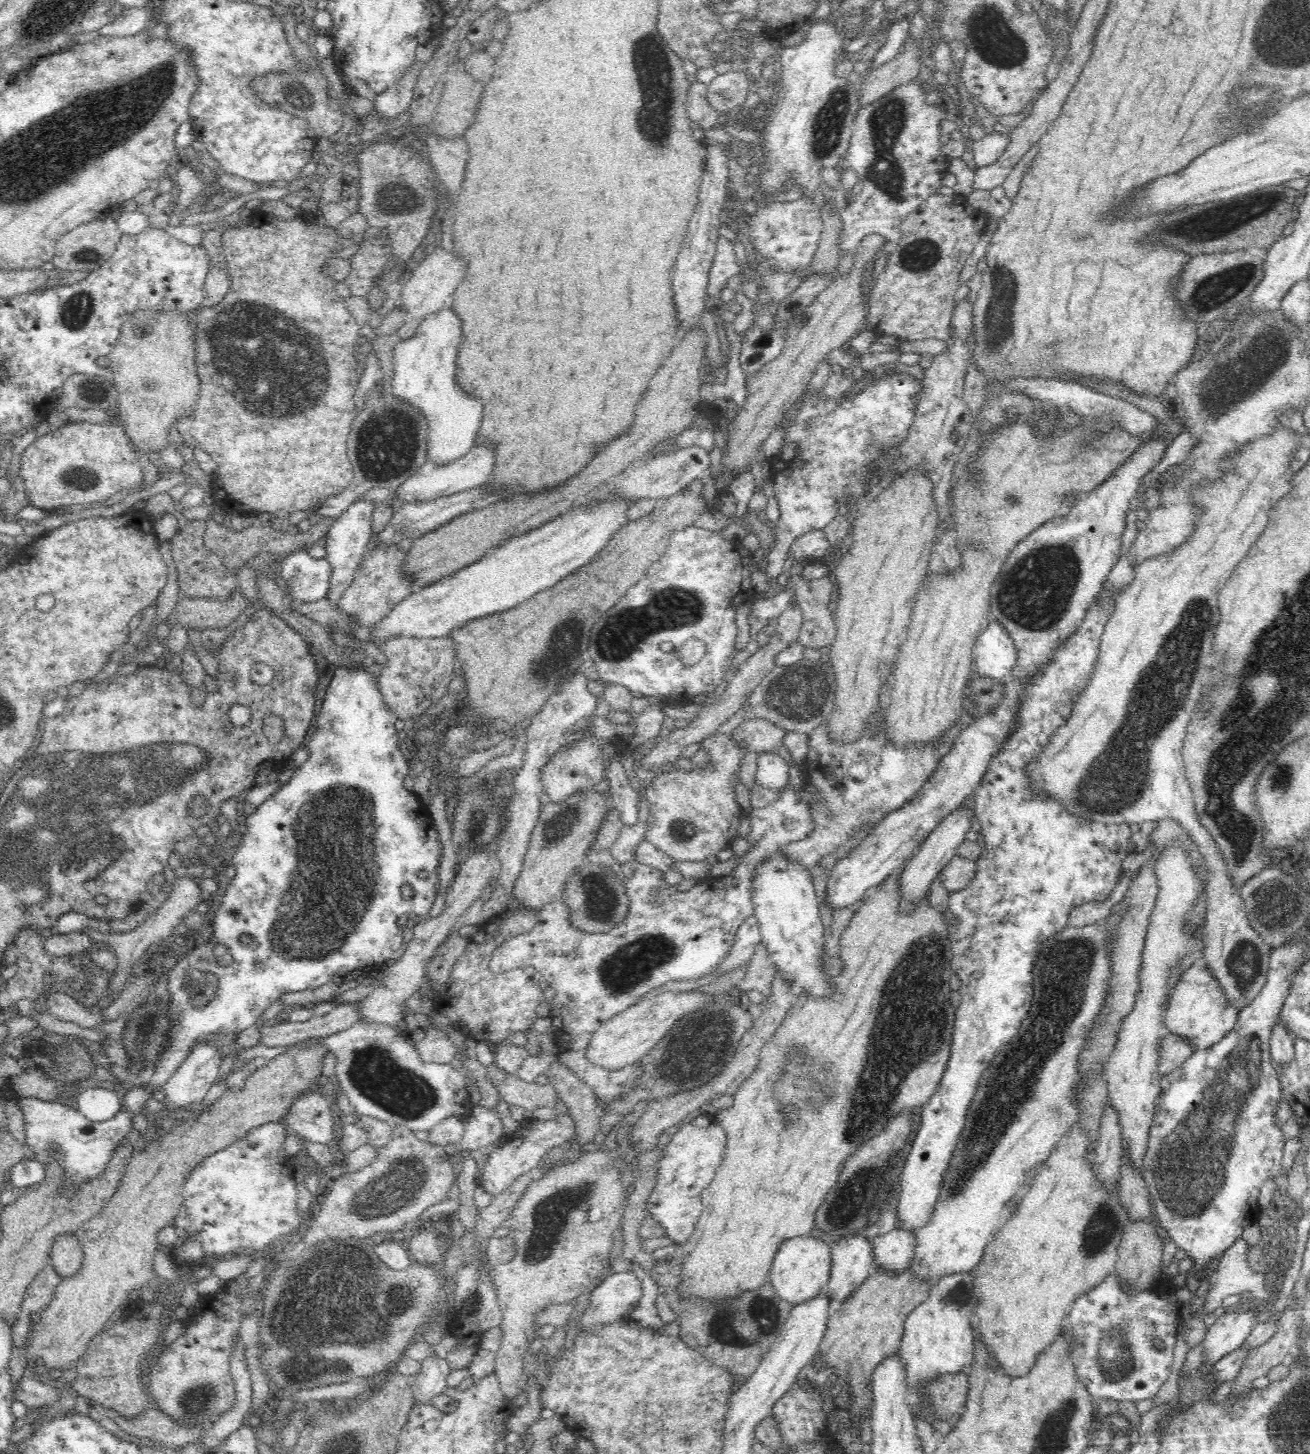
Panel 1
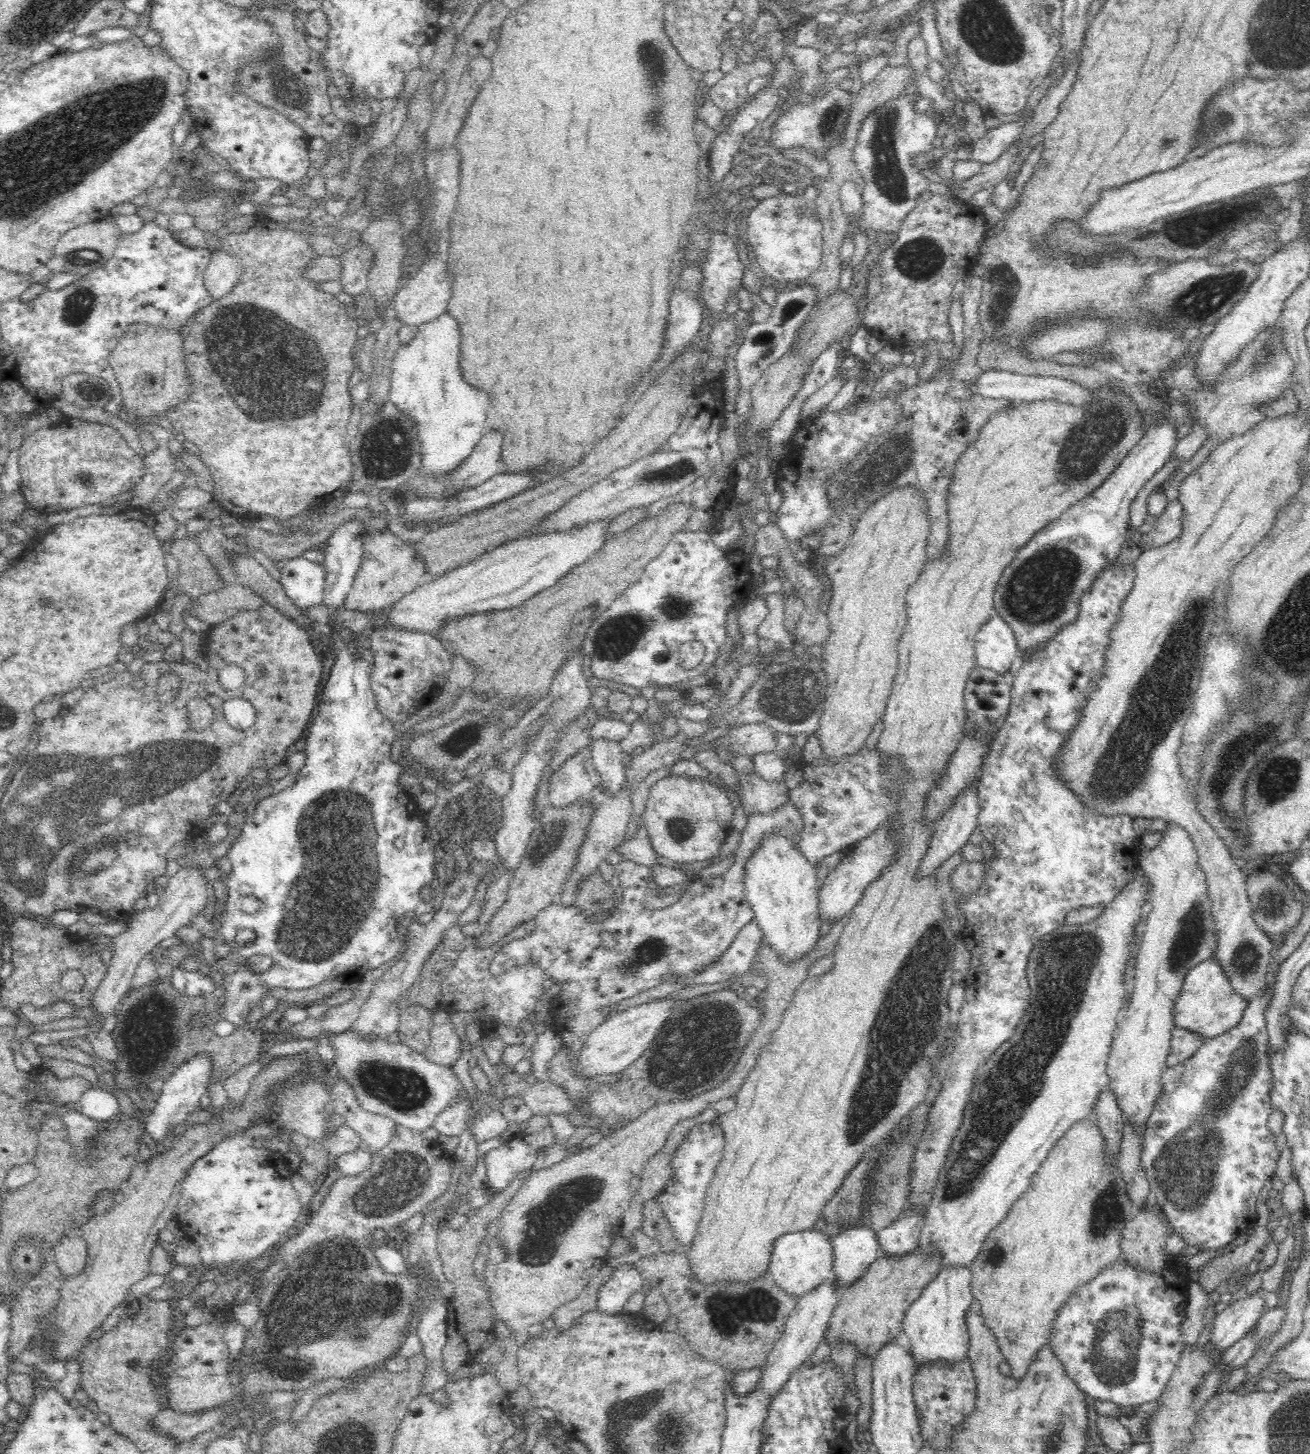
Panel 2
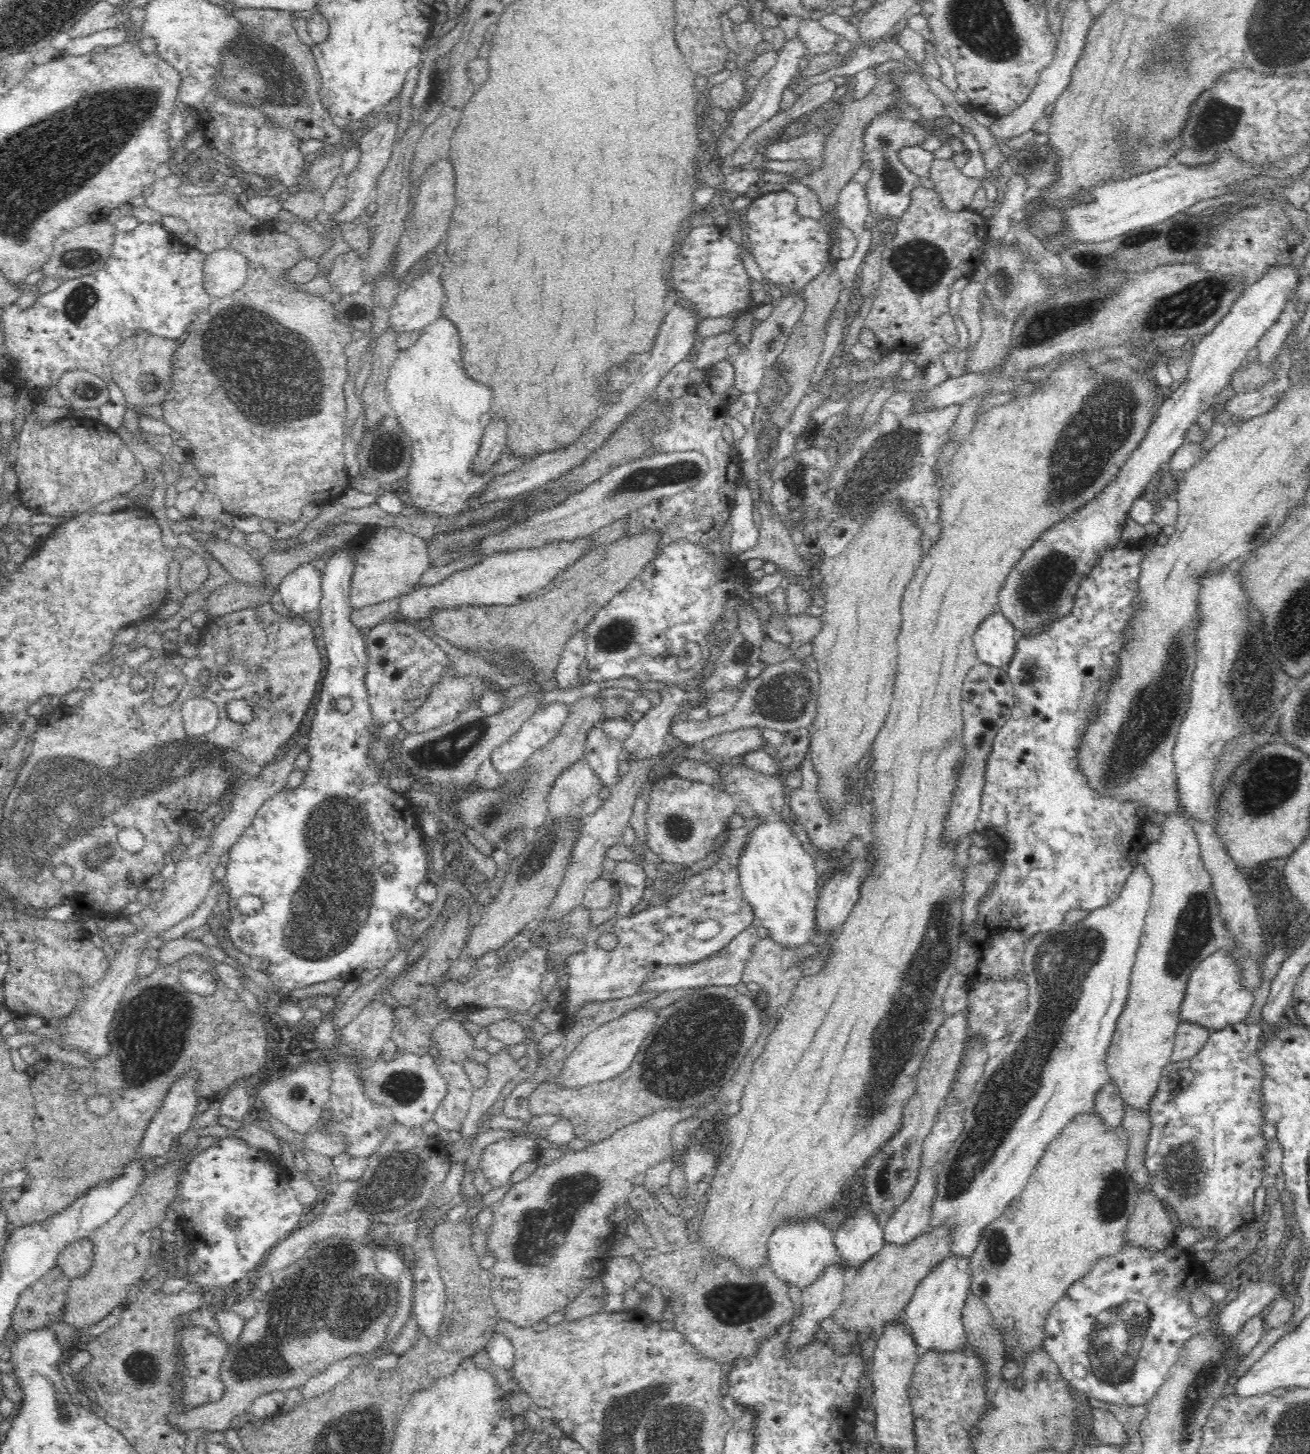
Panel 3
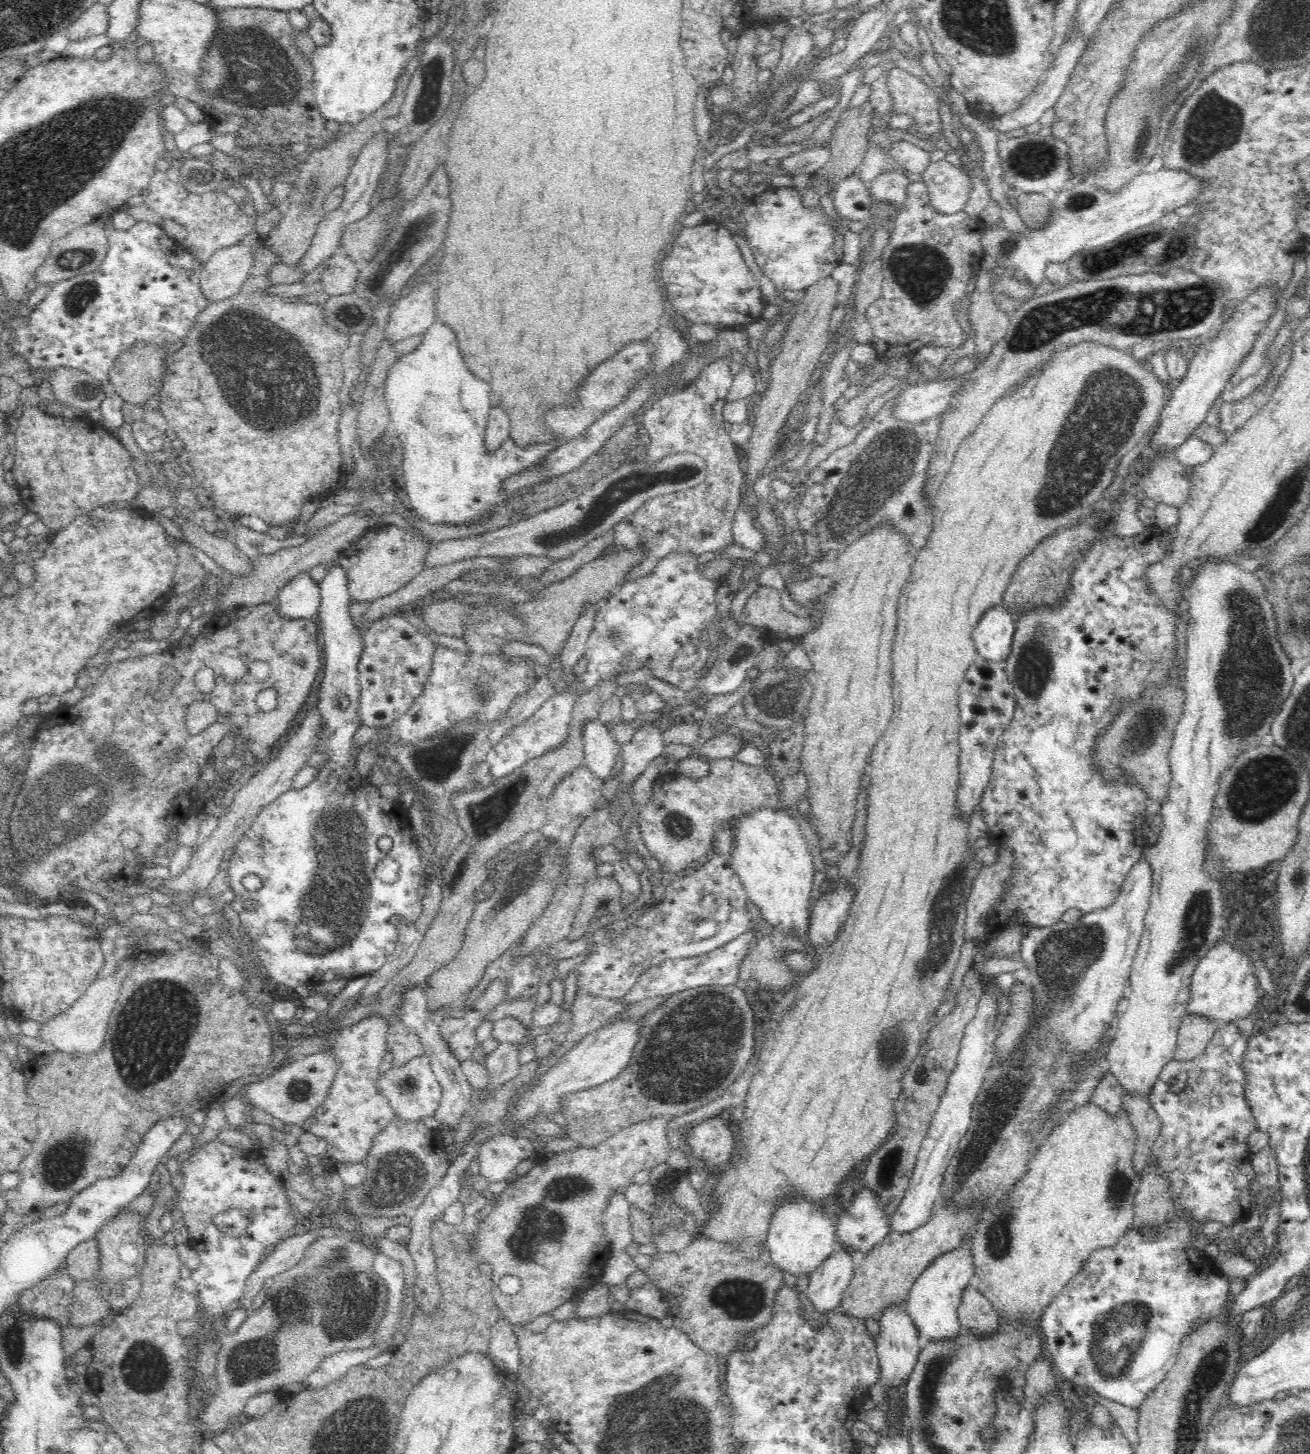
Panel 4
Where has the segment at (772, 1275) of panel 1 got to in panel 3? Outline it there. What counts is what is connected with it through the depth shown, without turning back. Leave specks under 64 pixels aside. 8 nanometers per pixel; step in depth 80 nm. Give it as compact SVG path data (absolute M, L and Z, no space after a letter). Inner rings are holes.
M816 1217L796 1219L793 1223L776 1227L767 1240L767 1249L767 1259L776 1276L786 1281L786 1284L797 1285L801 1290L811 1285L828 1265L840 1261L834 1242L834 1231Z

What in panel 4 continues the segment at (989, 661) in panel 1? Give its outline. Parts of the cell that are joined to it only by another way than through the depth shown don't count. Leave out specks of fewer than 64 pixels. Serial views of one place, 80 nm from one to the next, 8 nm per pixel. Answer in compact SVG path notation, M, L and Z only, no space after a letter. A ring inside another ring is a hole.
M994 605L982 614L976 624L973 640L979 658L1004 662L1010 654L1015 630L1015 620L1006 607Z

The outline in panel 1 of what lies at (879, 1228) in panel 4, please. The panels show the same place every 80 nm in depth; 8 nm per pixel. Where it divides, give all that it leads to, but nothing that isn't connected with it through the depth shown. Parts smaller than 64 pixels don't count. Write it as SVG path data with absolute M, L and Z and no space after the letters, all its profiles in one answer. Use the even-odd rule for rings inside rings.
M863 1230L844 1235L831 1246L831 1274L825 1289L830 1302L845 1301L870 1276L875 1266L872 1244Z

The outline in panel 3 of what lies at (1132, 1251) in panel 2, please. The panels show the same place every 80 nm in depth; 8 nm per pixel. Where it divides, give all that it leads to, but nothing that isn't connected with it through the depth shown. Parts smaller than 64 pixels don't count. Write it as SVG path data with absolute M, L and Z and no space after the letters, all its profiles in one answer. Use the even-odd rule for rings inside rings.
M1150 1182L1137 1195L1136 1208L1126 1226L1125 1243L1159 1251L1171 1244L1176 1227L1170 1209L1154 1194Z

